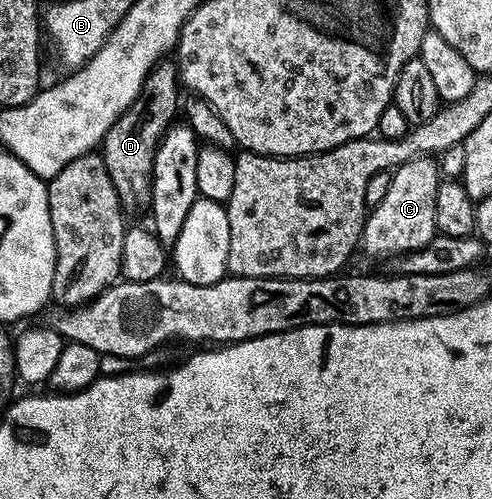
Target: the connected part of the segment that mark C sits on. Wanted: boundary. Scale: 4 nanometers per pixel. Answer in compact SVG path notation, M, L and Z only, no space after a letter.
M418 155L394 167L391 176L382 202L368 211L365 229L361 231L359 250L369 258L392 259L412 250L421 250L438 233L437 196L441 183L438 163L428 155Z

